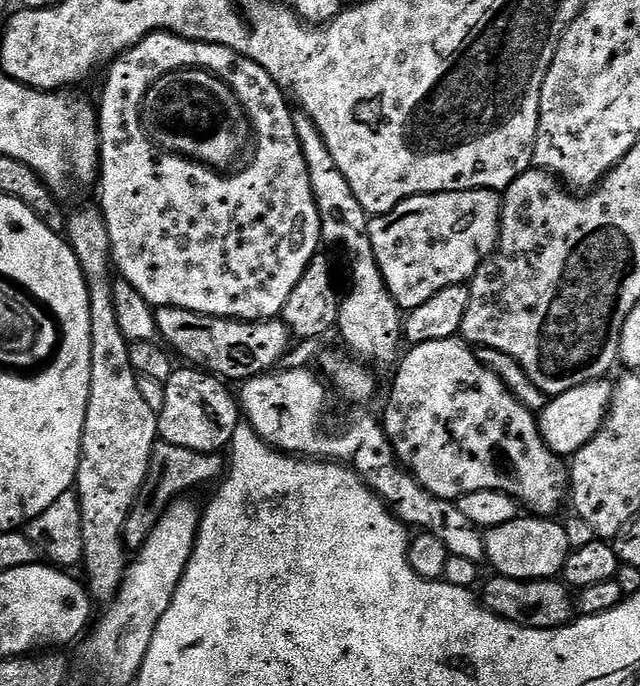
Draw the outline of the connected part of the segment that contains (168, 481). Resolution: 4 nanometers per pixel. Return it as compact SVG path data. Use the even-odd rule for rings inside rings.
M158 442L152 447L152 464L148 467L148 477L144 483L142 502L132 507L128 515L126 529L126 544L129 549L138 550L148 540L154 526L162 518L162 514L176 500L185 494L192 494L195 488L208 484L216 475L219 477L225 471L226 464L220 461L219 455L198 450L186 450L182 446L174 446Z

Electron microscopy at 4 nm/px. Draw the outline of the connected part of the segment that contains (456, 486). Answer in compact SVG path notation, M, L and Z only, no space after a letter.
M453 338L442 342L413 344L403 353L395 372L396 377L392 380L392 393L388 396L388 405L384 408L384 416L382 415L384 432L388 436L388 441L392 444L392 449L396 451L396 459L408 469L409 474L423 488L430 490L430 494L434 494L438 498L453 502L466 494L474 494L474 490L505 492L507 496L512 496L523 505L529 513L541 518L552 518L557 515L555 512L559 510L560 503L563 500L565 503L570 492L570 472L565 461L548 448L548 444L543 440L540 433L540 426L534 413L518 402L516 395L504 385L502 378L498 378L498 374L494 374L489 368L482 366L482 362L478 362L475 351L463 339Z

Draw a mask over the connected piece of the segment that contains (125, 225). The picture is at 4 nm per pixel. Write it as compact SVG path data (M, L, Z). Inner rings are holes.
M152 32L152 33L150 33L150 35L148 35L148 36L147 36L147 37L146 37L146 38L142 38L142 39L141 39L141 40L140 40L140 41L138 41L138 42L137 42L137 44L136 44L136 45L135 45L135 46L134 46L134 47L132 47L132 48L130 48L130 49L128 49L128 51L127 51L127 52L123 52L123 53L122 53L122 54L121 54L121 55L120 55L120 56L117 56L117 57L116 57L116 59L115 59L115 60L113 60L113 61L111 61L111 64L110 64L110 67L109 67L109 68L108 68L108 69L107 69L107 71L108 71L108 70L109 70L109 72L108 72L108 77L106 77L106 78L105 78L105 80L104 80L104 93L102 93L102 94L101 94L101 96L100 96L100 104L99 104L99 103L98 103L98 127L99 127L99 130L100 130L100 171L99 171L99 173L98 173L98 189L99 189L99 188L100 188L100 201L98 201L98 207L99 207L99 209L100 209L100 211L101 211L101 212L103 212L103 214L104 214L104 221L105 221L105 222L106 222L106 226L107 226L107 227L108 227L108 233L109 233L109 234L110 234L110 246L111 246L111 247L112 247L112 258L111 258L111 261L112 261L112 263L113 263L113 265L114 265L114 268L115 268L115 271L116 271L116 272L117 272L117 273L119 273L119 275L120 275L120 276L121 276L121 277L122 277L122 278L123 278L123 280L125 280L125 281L126 281L126 282L130 282L130 286L134 286L134 290L138 290L138 294L142 294L142 298L146 298L146 302L147 302L147 303L148 303L148 304L150 304L150 305L153 305L153 306L155 306L155 307L156 307L156 308L181 308L181 309L182 309L182 310L190 310L190 311L191 311L191 312L197 312L197 313L198 313L198 314L202 314L202 315L203 315L203 316L220 316L220 317L222 317L222 318L223 318L223 320L247 320L247 321L249 321L249 322L251 322L251 321L254 321L254 320L275 320L275 319L277 319L277 317L279 317L279 316L280 316L280 315L281 315L281 313L283 313L283 310L284 310L284 307L285 307L285 306L286 306L286 298L290 298L290 290L294 290L294 286L298 286L298 282L299 282L299 281L300 281L300 279L301 279L301 278L302 278L302 274L303 274L303 273L304 273L304 272L305 272L305 271L306 271L306 270L307 270L307 269L308 269L308 265L309 265L309 264L311 264L311 262L312 262L312 259L313 259L313 258L315 258L315 256L317 256L317 255L318 255L318 249L319 249L319 248L316 248L316 247L318 247L318 246L319 246L319 247L321 247L321 244L322 244L322 241L321 241L321 238L320 238L320 215L319 215L319 214L318 214L318 206L317 206L317 205L316 205L316 203L315 203L315 202L314 202L314 194L313 194L313 193L312 193L312 187L311 187L311 186L310 186L310 174L309 174L309 173L308 173L308 171L307 171L307 170L306 170L306 162L305 162L305 161L304 161L304 155L303 155L303 154L302 154L302 146L301 146L301 145L300 145L300 143L299 143L299 142L298 142L298 134L297 134L297 133L296 133L296 131L295 131L295 130L294 130L294 122L293 122L293 121L292 121L292 118L293 118L293 115L294 115L294 112L293 112L293 109L292 109L292 110L290 110L290 109L288 109L288 104L287 104L287 102L286 102L286 101L284 101L284 99L286 99L286 93L285 93L285 91L284 91L284 89L283 89L283 88L281 88L281 87L280 87L280 85L279 85L279 84L277 84L277 82L276 82L276 79L275 79L275 78L274 78L274 77L273 77L273 76L272 76L272 75L270 75L270 73L269 73L269 72L268 72L268 71L266 71L266 69L264 69L264 68L263 68L263 67L262 67L262 66L258 66L258 65L257 65L257 64L255 64L255 63L254 63L254 61L252 61L252 60L249 60L249 59L248 59L248 57L247 57L247 56L240 56L240 55L239 55L239 54L238 54L238 53L237 53L237 52L235 52L235 51L234 51L234 50L230 50L230 49L229 49L229 48L227 48L227 47L226 47L226 46L222 46L222 45L221 45L221 44L203 44L203 43L202 43L202 42L198 42L198 41L197 41L197 40L187 40L187 39L186 39L186 38L182 38L182 37L181 37L181 36L176 36L176 35L174 35L174 33L172 33L172 32ZM183 68L203 68L203 69L204 69L204 71L205 71L205 72L210 72L210 73L212 73L212 75L213 75L213 76L217 76L217 77L218 77L218 78L219 78L219 79L220 79L220 80L224 80L224 81L225 81L225 82L226 82L226 83L227 83L227 84L228 84L228 85L229 85L229 86L230 86L230 90L231 90L231 91L232 91L232 92L233 92L233 94L234 94L234 95L236 95L236 97L237 97L237 98L238 98L238 102L239 102L239 103L240 103L240 104L241 104L241 105L242 105L242 106L243 106L243 107L244 107L244 113L245 113L245 114L247 114L247 116L248 116L248 123L249 123L249 125L250 125L250 132L251 132L251 135L252 135L252 136L253 136L253 137L254 137L254 147L253 147L253 148L252 148L252 149L251 149L251 152L252 152L252 151L253 151L253 152L252 152L252 161L250 161L250 162L249 162L249 164L248 164L248 165L246 165L246 166L245 166L245 168L244 168L244 169L242 169L242 170L241 170L241 172L236 172L236 171L233 171L233 172L232 172L232 173L231 173L231 174L225 174L225 173L224 173L224 172L223 172L223 171L220 171L220 170L217 170L217 169L214 169L214 168L210 168L210 167L208 167L208 165L206 165L206 164L197 164L197 163L196 163L196 161L194 161L194 160L189 160L189 159L188 159L188 157L186 157L186 156L177 156L177 155L176 155L176 153L175 153L175 152L166 152L166 151L163 151L163 150L161 150L161 149L159 149L159 148L157 148L157 147L156 147L156 145L155 145L155 144L153 144L153 142L152 142L152 138L151 138L151 136L149 136L149 135L148 135L148 131L146 131L146 130L145 130L145 128L144 128L144 126L143 126L143 123L142 123L142 109L143 109L143 106L144 106L144 99L145 99L145 98L146 98L146 94L147 94L147 93L148 93L148 91L149 91L149 90L150 90L150 86L154 86L154 82L155 82L155 81L156 81L156 80L157 80L157 79L158 79L158 78L162 78L162 77L163 77L163 76L165 76L165 75L166 75L166 74L170 74L170 73L171 73L171 72L177 72L177 71L178 71L178 70L182 70L182 69L183 69Z

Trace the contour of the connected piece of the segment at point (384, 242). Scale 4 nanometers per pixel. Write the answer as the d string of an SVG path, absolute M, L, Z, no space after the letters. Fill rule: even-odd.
M475 188L469 192L429 192L427 196L412 196L409 200L404 200L398 206L394 206L394 210L369 219L370 242L374 246L374 258L378 258L378 270L382 270L382 278L386 282L394 302L400 309L411 310L417 308L422 306L422 302L430 302L430 298L434 298L434 294L438 294L438 290L446 290L450 286L458 286L459 284L467 285L471 281L480 263L494 251L496 244L500 241L501 199L501 193L490 188Z

